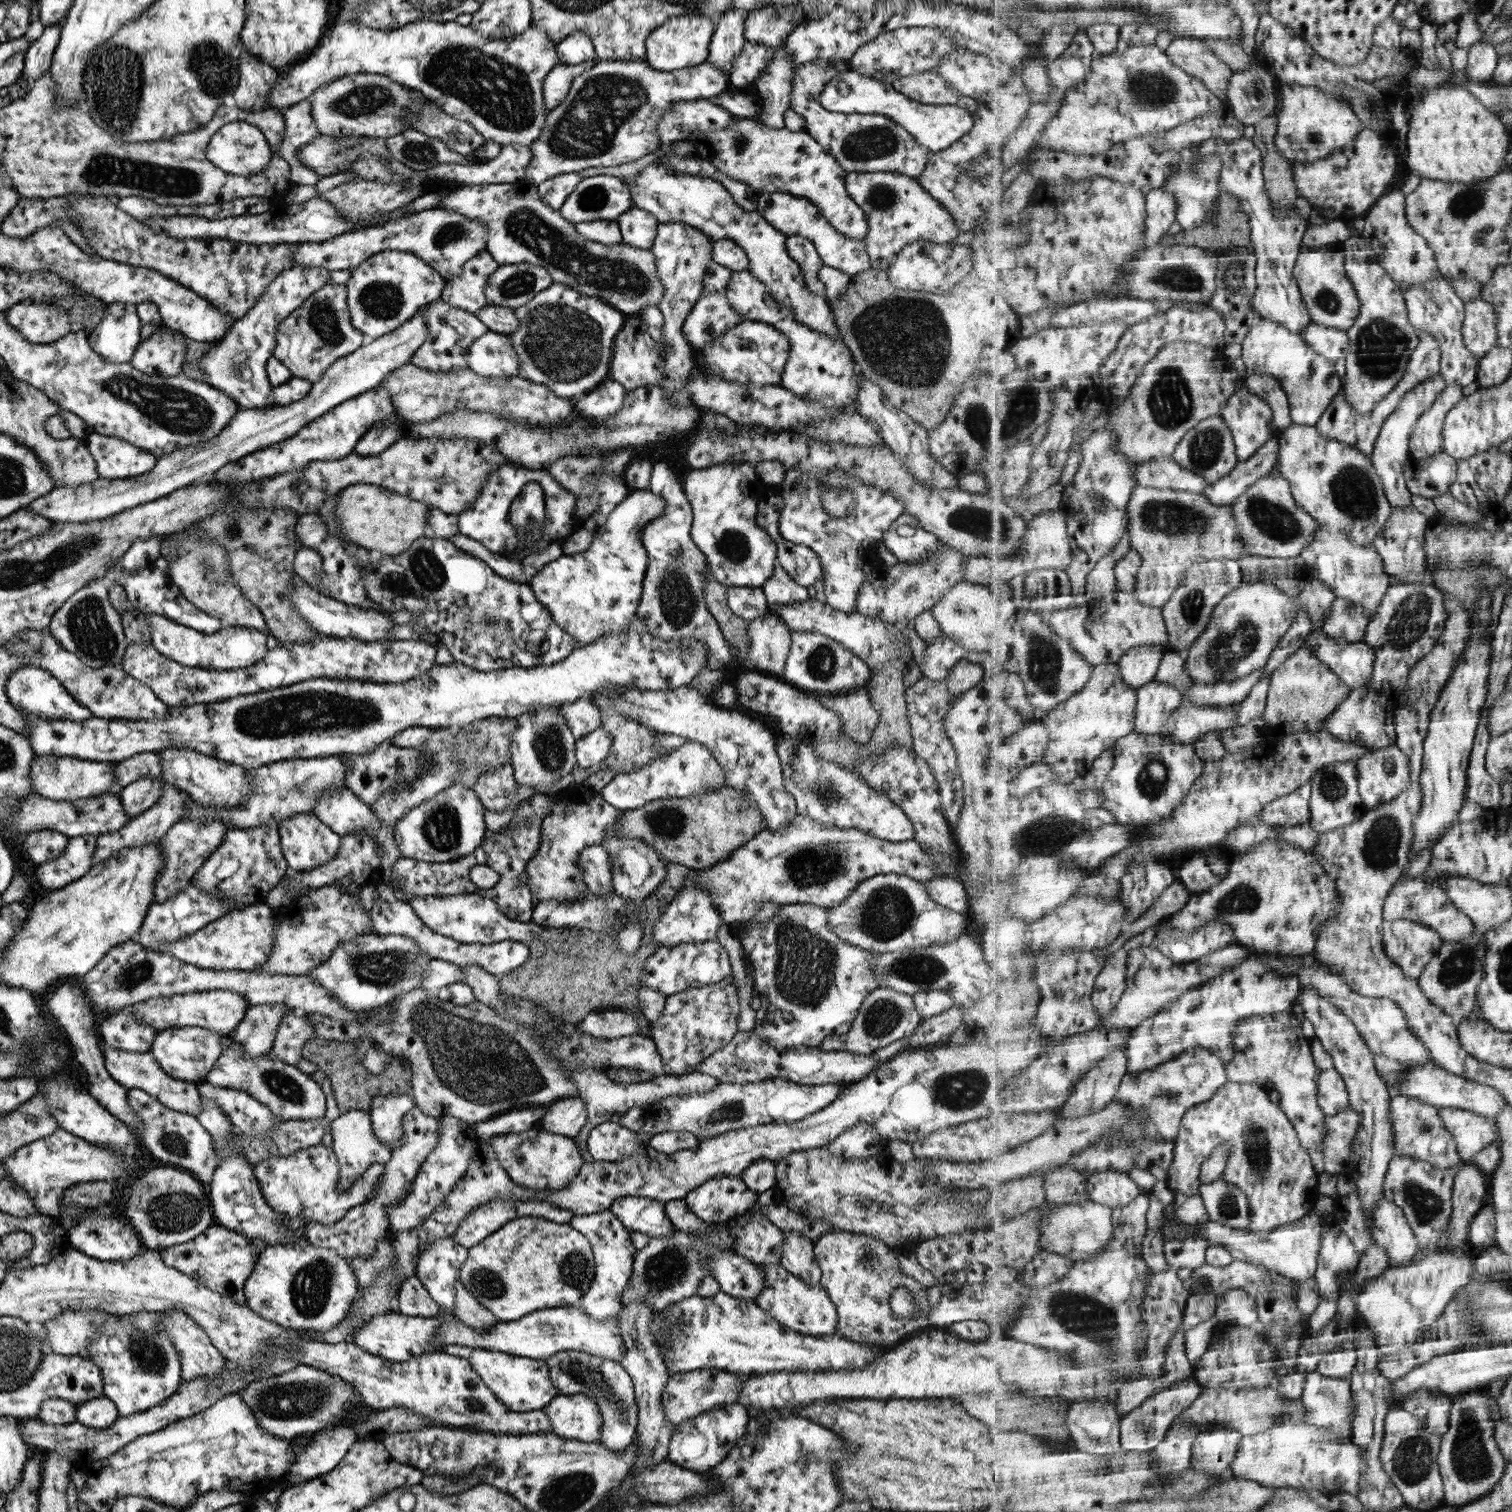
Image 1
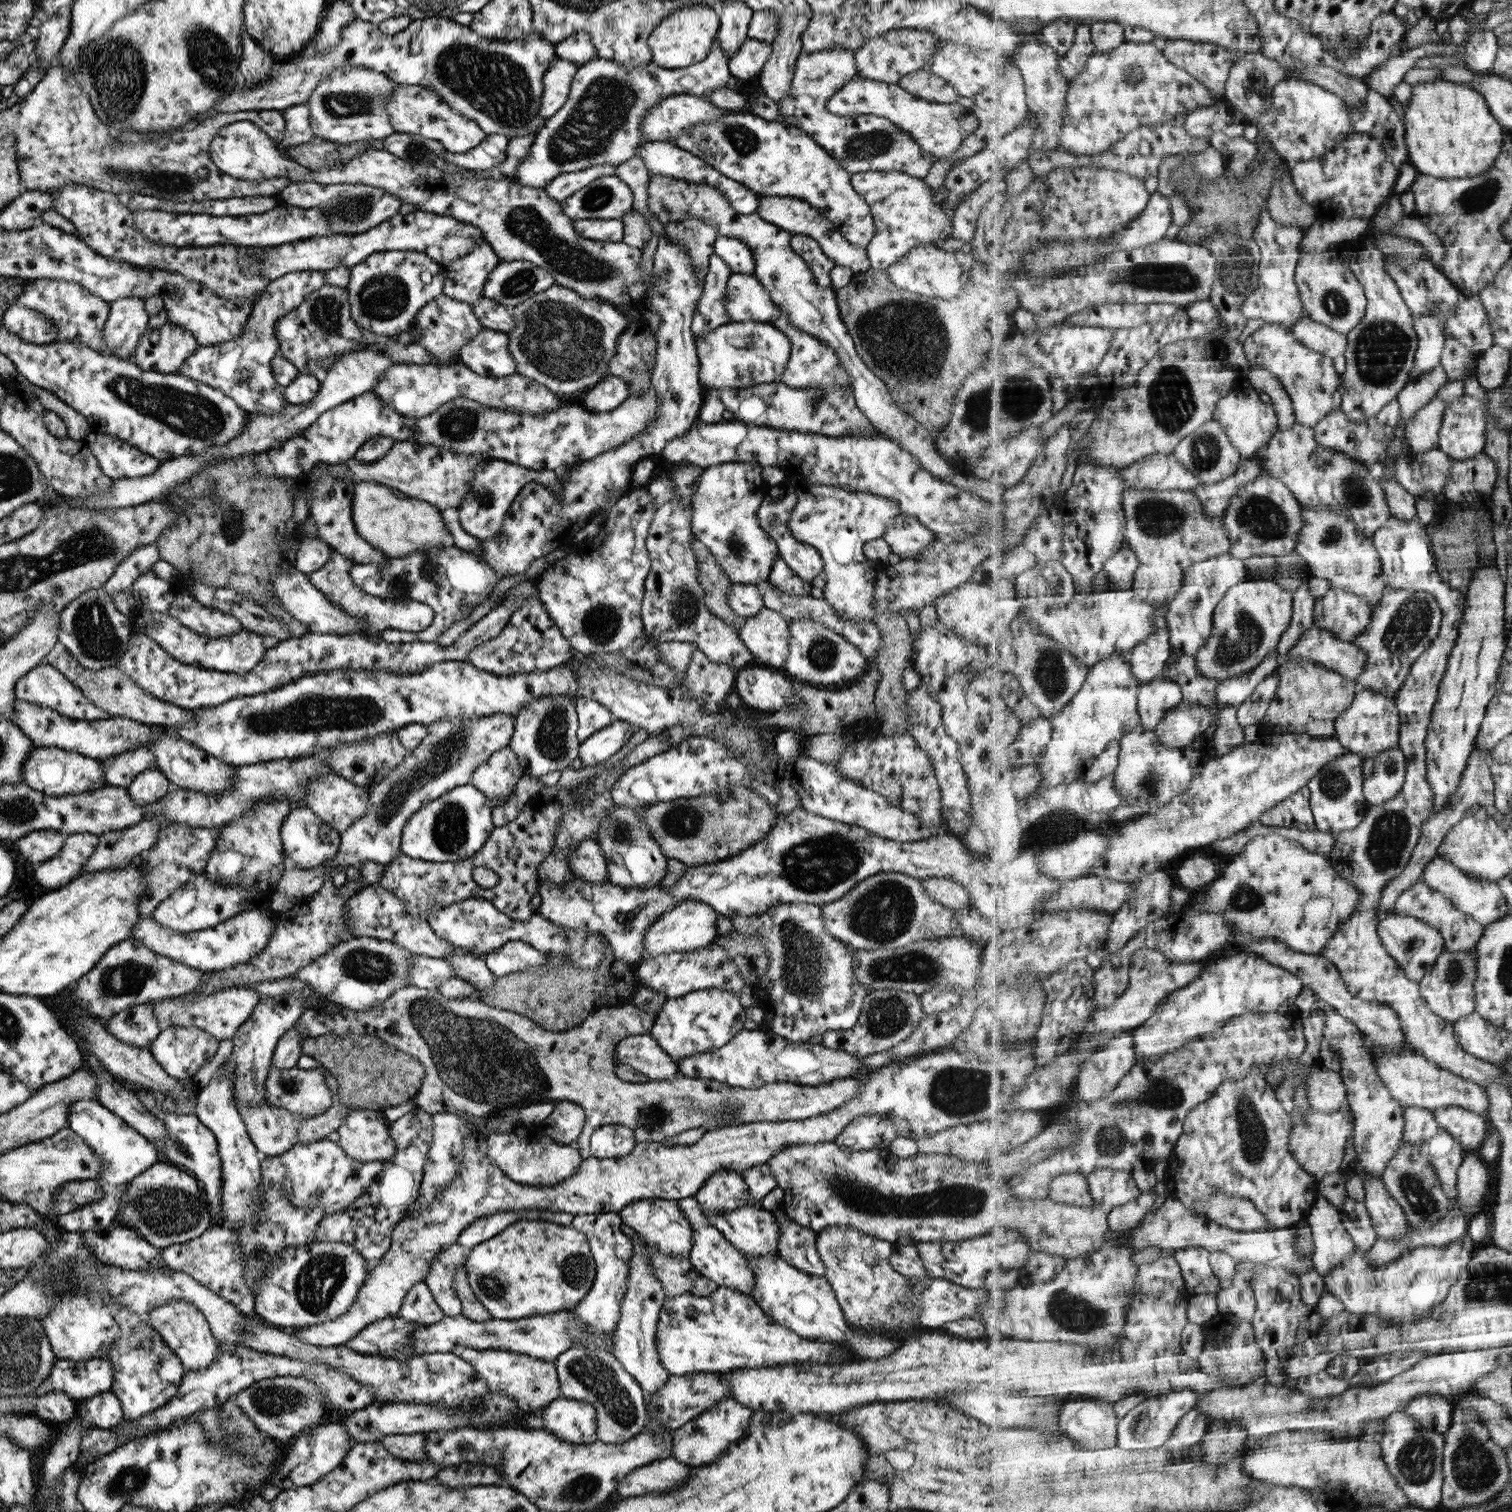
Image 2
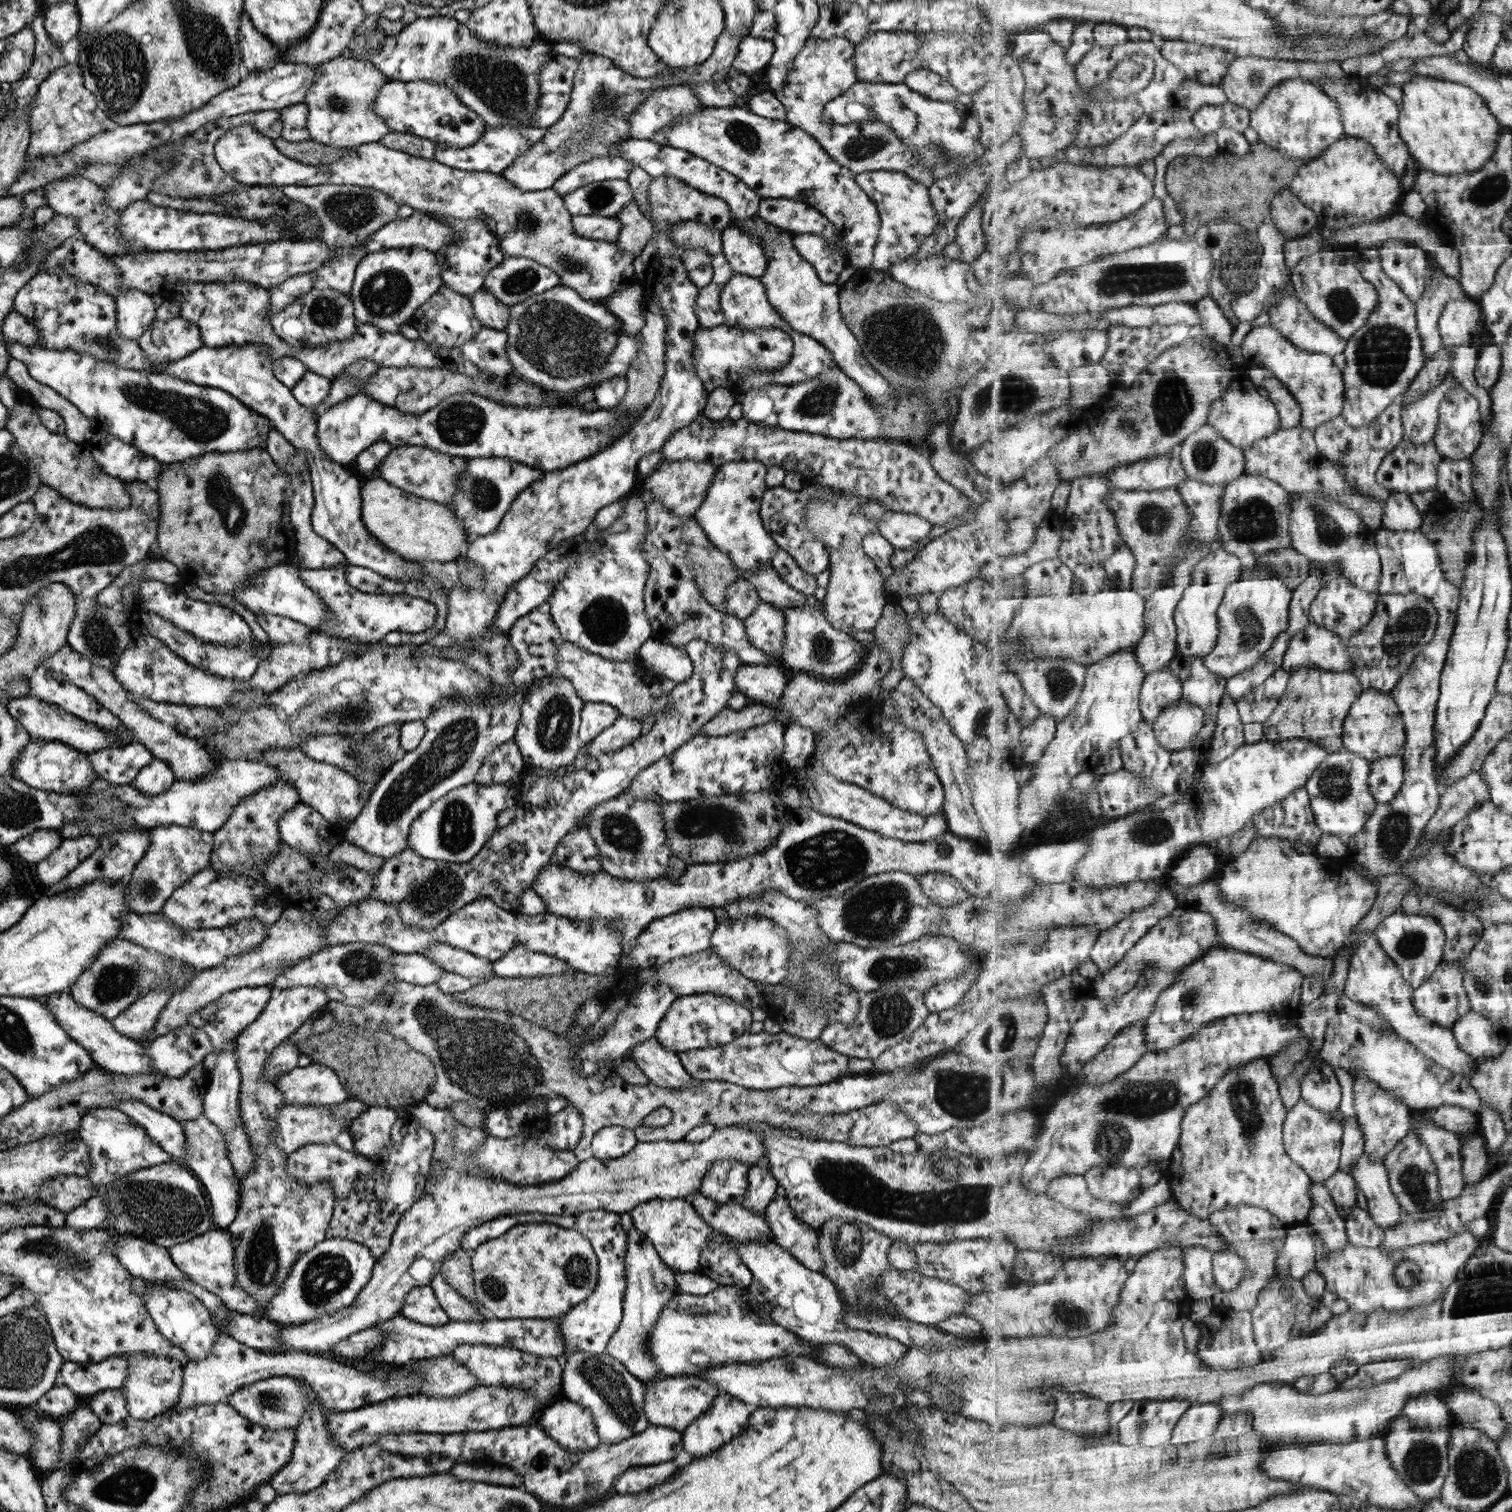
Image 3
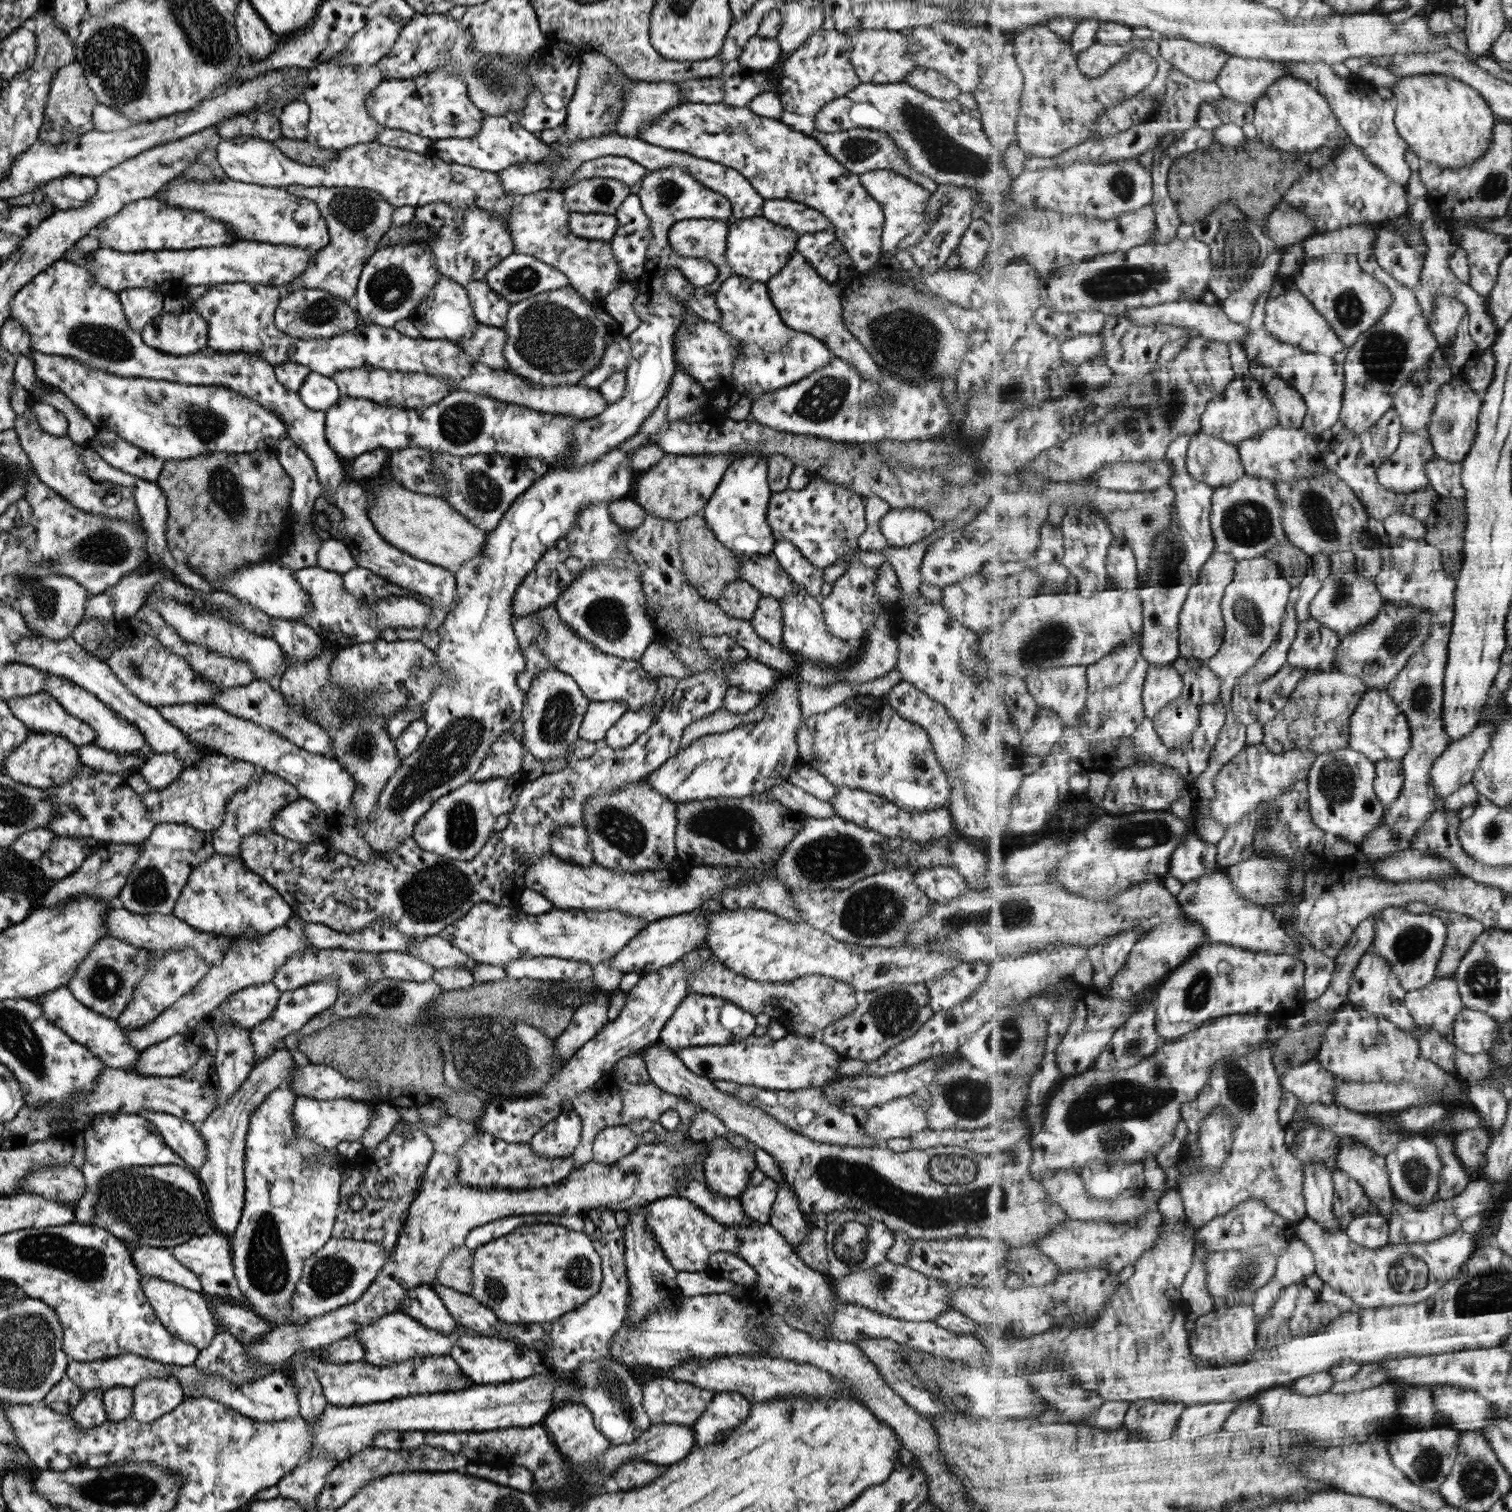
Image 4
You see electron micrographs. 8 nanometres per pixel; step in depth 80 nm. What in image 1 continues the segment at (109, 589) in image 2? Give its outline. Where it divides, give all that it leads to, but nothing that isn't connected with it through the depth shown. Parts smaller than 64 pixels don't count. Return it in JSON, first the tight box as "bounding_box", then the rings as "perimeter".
{"bounding_box":[119,535,161,572],"perimeter":[[[153,535],[144,539],[133,539],[119,558],[120,567],[127,572],[151,567],[154,560],[160,556],[160,539],[161,537]]]}

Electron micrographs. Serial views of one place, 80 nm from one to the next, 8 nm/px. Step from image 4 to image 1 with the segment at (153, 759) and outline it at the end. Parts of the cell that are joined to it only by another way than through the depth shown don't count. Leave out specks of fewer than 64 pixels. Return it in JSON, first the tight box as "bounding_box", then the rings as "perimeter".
{"bounding_box":[117,778,160,817],"perimeter":[[[139,778],[117,792],[125,815],[137,817],[158,801],[160,780],[156,778]]]}

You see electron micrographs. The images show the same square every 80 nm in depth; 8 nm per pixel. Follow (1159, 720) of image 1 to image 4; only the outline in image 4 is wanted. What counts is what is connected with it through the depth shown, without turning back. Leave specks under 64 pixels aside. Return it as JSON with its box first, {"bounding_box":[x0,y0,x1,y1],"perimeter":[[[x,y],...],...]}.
{"bounding_box":[1143,664,1185,719],"perimeter":[[[1151,664],[1143,691],[1146,716],[1154,719],[1171,702],[1183,694],[1185,682],[1182,674],[1172,665]]]}

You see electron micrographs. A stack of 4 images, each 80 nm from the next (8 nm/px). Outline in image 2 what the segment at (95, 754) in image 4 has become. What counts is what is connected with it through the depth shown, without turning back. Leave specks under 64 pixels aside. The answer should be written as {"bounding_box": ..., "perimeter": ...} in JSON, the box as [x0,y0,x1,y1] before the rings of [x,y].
{"bounding_box":[100,744,156,786],"perimeter":[[[138,744],[133,750],[123,752],[117,756],[102,758],[100,765],[103,767],[104,779],[107,785],[126,786],[144,770],[156,768],[152,752],[147,746]]]}

